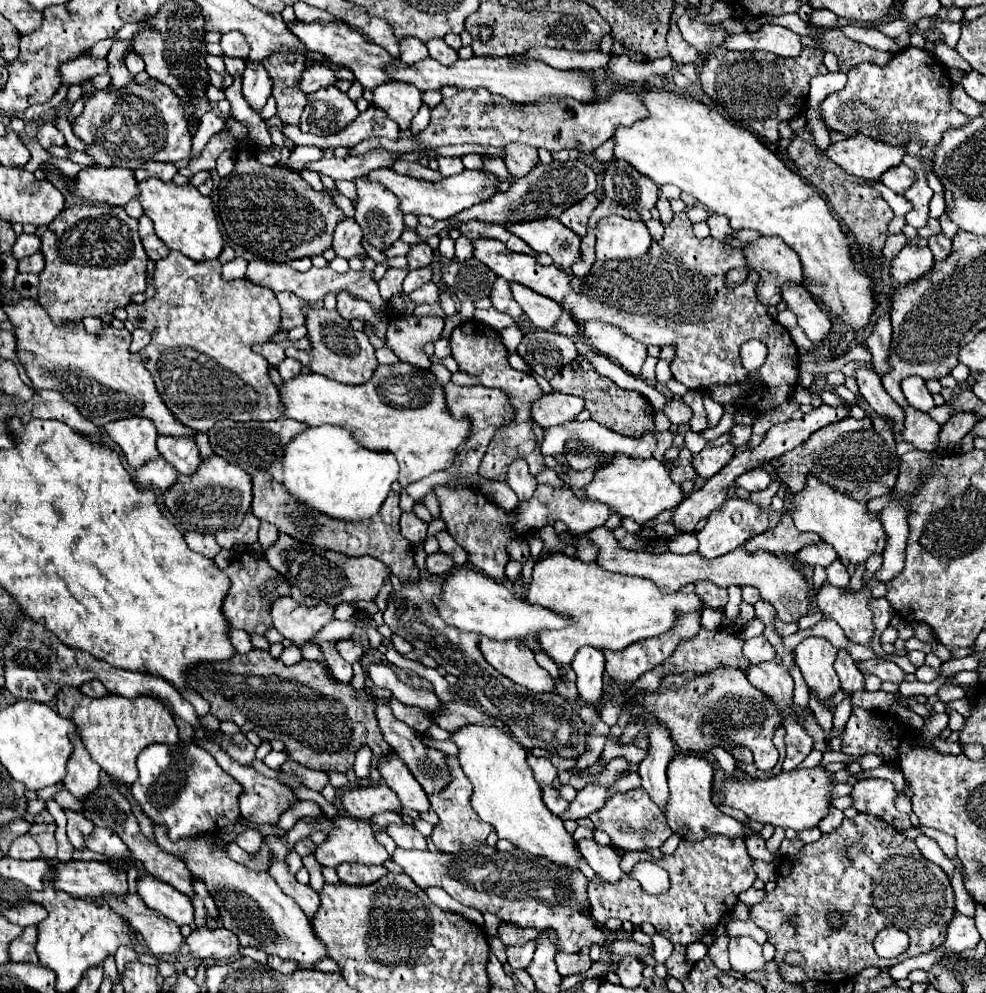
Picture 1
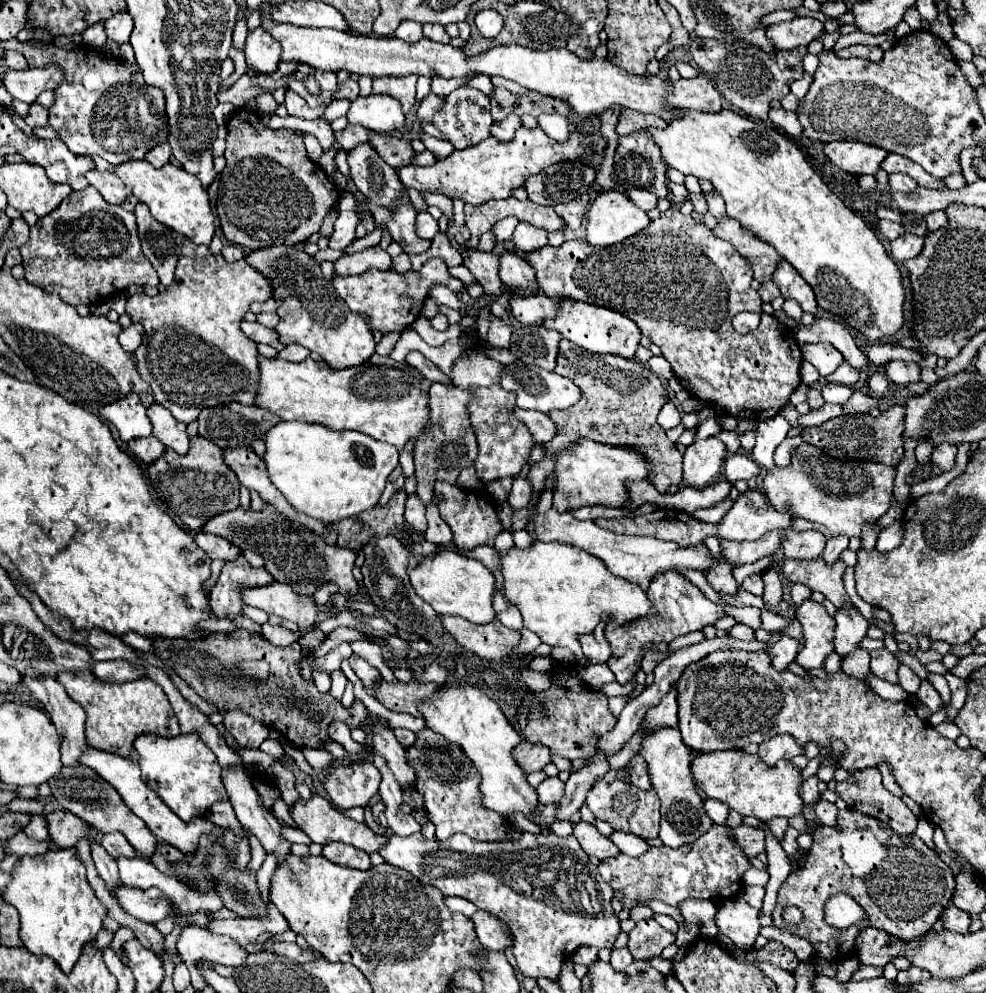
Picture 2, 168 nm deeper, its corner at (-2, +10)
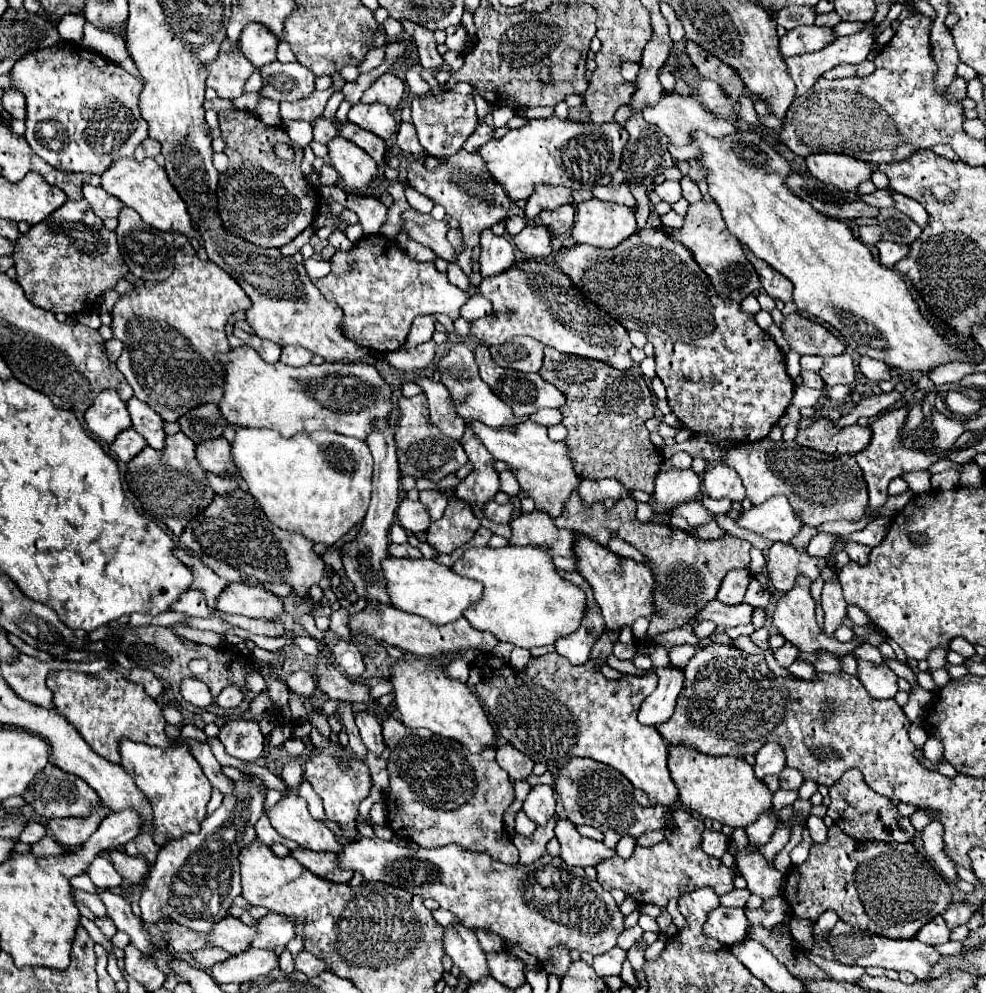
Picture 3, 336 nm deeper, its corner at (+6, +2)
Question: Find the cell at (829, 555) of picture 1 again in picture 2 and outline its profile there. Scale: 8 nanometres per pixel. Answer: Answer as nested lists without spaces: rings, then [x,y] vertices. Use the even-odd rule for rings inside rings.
[[[786,529],[782,535],[782,553],[790,559],[814,559],[822,555],[822,545],[826,545],[826,537],[816,531],[794,531]]]

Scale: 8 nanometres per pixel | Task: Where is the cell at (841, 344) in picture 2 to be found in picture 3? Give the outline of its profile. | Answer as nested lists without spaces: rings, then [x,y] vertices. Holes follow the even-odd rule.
[[[798,313],[784,317],[782,333],[790,345],[790,351],[796,351],[798,355],[830,357],[844,353],[844,345],[838,337],[834,337],[820,323],[804,319]]]

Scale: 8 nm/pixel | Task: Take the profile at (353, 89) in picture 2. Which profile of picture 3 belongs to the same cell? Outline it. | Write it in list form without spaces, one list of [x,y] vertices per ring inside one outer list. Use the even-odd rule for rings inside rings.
[[[336,89],[315,90],[312,99],[304,99],[304,103],[280,103],[282,121],[304,119],[308,123],[314,123],[318,117],[322,117],[322,111],[324,111],[332,93],[336,93]]]

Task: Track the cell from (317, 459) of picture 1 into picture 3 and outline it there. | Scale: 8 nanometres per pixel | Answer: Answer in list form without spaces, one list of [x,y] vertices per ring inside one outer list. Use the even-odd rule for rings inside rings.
[[[242,427],[236,431],[236,439],[230,447],[250,495],[260,503],[264,515],[280,529],[300,533],[312,543],[324,543],[326,547],[330,547],[366,515],[372,491],[372,457],[364,441],[330,431],[298,433],[286,439],[272,429]]]

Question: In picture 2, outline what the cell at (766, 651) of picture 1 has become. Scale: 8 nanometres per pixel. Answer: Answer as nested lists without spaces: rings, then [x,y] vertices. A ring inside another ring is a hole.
[[[734,625],[730,631],[728,631],[730,637],[734,639],[744,639],[744,641],[752,641],[754,639],[754,631],[746,625]]]

